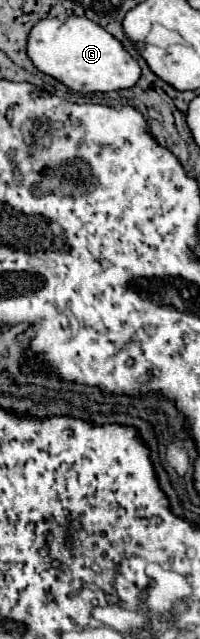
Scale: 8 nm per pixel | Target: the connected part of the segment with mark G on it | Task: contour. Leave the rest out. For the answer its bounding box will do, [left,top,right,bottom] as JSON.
[27,16,141,94]

